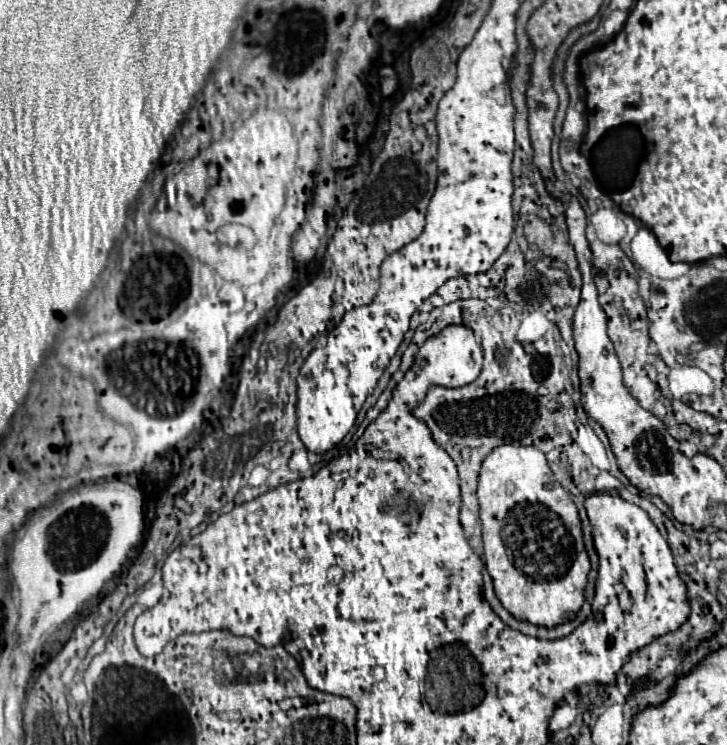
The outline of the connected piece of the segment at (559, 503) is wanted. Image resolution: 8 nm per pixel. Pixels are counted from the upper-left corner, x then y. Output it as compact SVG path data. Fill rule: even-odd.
M496 447L482 463L478 479L480 521L484 535L486 569L500 603L518 619L540 627L556 627L576 617L584 605L590 559L582 541L582 523L570 495L554 481L546 457L536 447Z

